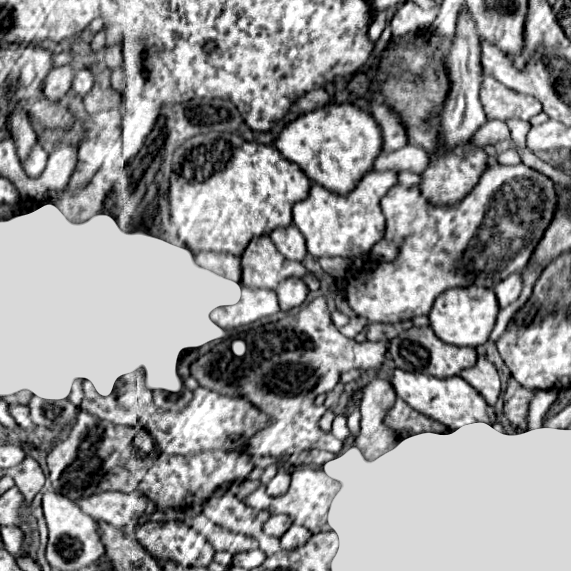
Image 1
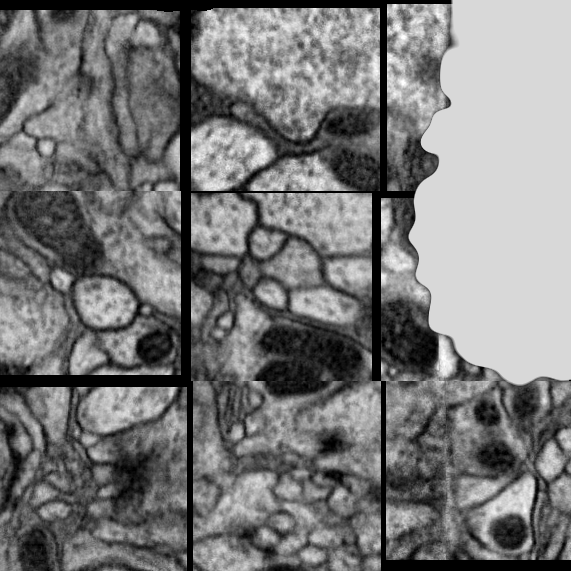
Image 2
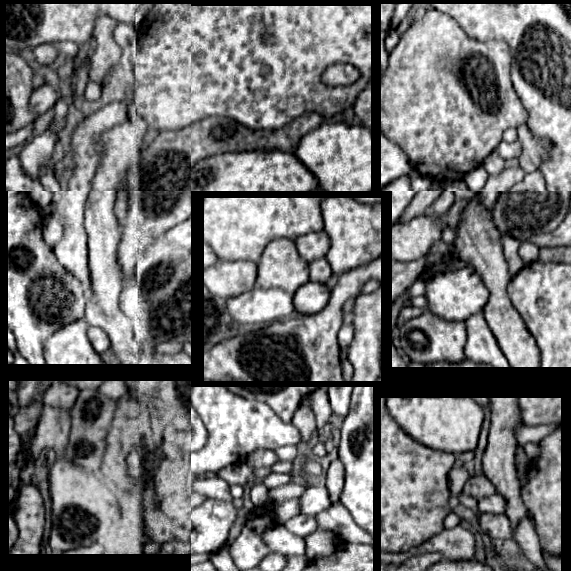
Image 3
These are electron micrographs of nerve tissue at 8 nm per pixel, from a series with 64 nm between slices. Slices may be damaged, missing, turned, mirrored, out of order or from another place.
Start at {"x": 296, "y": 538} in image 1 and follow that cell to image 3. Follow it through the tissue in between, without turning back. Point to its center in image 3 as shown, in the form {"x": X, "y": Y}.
{"x": 322, "y": 543}

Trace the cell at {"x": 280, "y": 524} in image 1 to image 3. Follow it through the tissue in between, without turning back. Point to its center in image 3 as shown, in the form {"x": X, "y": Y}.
{"x": 302, "y": 525}

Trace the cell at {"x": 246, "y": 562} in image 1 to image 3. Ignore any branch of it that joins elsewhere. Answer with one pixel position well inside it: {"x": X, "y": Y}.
{"x": 275, "y": 562}

